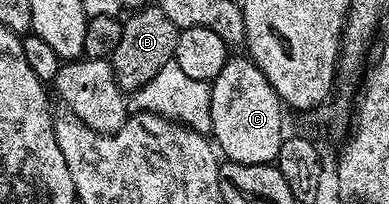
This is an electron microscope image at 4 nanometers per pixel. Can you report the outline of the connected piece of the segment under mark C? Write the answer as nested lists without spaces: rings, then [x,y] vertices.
[[[248,56],[229,57],[224,68],[211,81],[211,135],[229,161],[266,165],[277,161],[284,139],[282,110],[284,106],[278,93]]]

